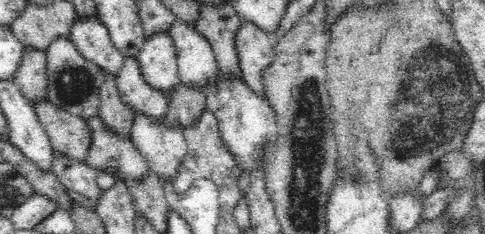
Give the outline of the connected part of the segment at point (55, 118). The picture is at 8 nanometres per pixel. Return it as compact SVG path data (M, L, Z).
M48 99L32 105L39 123L49 136L54 152L73 161L85 162L88 149L93 143L92 131L87 123Z

